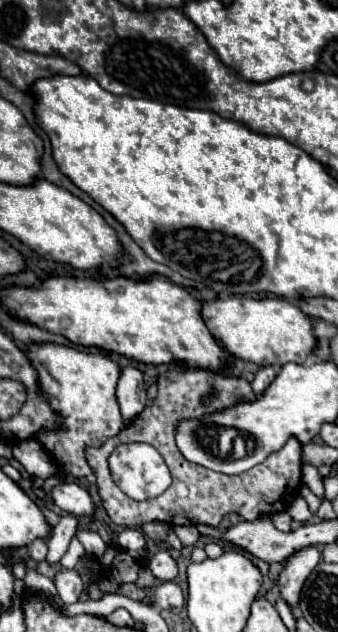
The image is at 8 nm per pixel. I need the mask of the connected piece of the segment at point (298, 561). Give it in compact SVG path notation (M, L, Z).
M314 545L294 551L284 561L284 569L278 577L278 587L286 603L298 603L302 583L310 575L310 571L318 565L318 561L320 561L320 551Z

